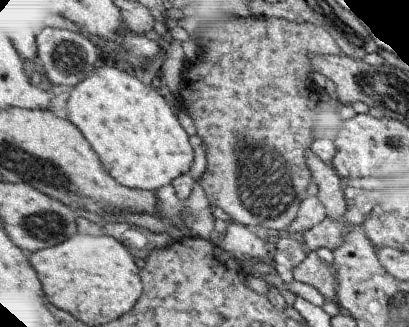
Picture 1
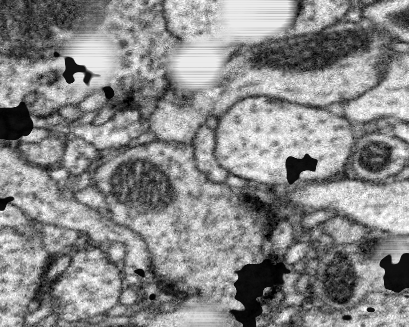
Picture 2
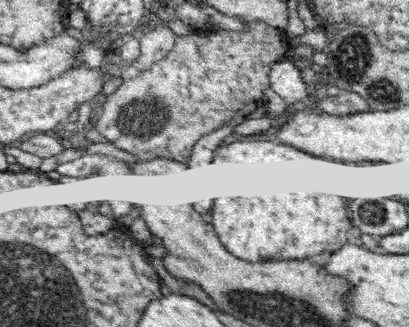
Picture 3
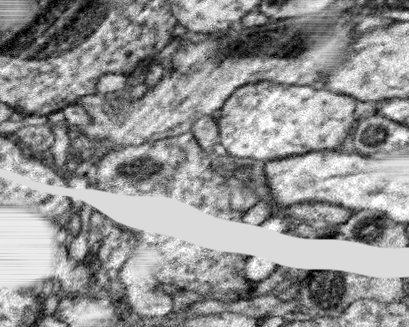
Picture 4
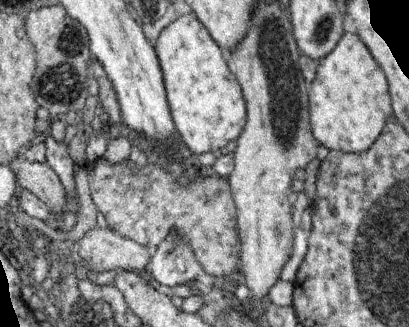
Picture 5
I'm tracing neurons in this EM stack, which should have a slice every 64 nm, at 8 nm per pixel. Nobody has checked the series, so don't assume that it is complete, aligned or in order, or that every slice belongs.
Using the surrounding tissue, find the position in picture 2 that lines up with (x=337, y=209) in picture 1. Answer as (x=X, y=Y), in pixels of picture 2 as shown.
(x=73, y=217)

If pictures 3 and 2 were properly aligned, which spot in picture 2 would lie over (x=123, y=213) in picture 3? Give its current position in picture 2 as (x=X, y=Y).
(x=129, y=113)

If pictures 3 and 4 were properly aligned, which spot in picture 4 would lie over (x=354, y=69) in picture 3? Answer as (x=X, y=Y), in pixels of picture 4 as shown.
(x=332, y=277)

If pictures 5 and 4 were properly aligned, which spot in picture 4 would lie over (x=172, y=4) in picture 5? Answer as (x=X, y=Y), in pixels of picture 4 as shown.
(x=366, y=114)

